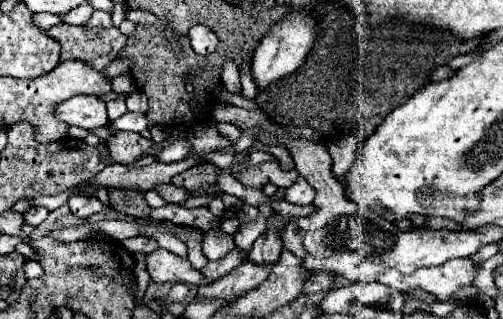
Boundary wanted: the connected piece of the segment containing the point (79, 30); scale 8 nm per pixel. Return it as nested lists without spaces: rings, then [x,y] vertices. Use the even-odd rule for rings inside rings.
[[[59,24],[45,30],[45,34],[61,42],[61,62],[69,58],[77,58],[77,60],[89,62],[97,70],[105,70],[117,58],[117,52],[125,46],[125,40],[119,28],[111,28],[107,34],[107,28]],[[107,40],[113,48],[107,48]]]

